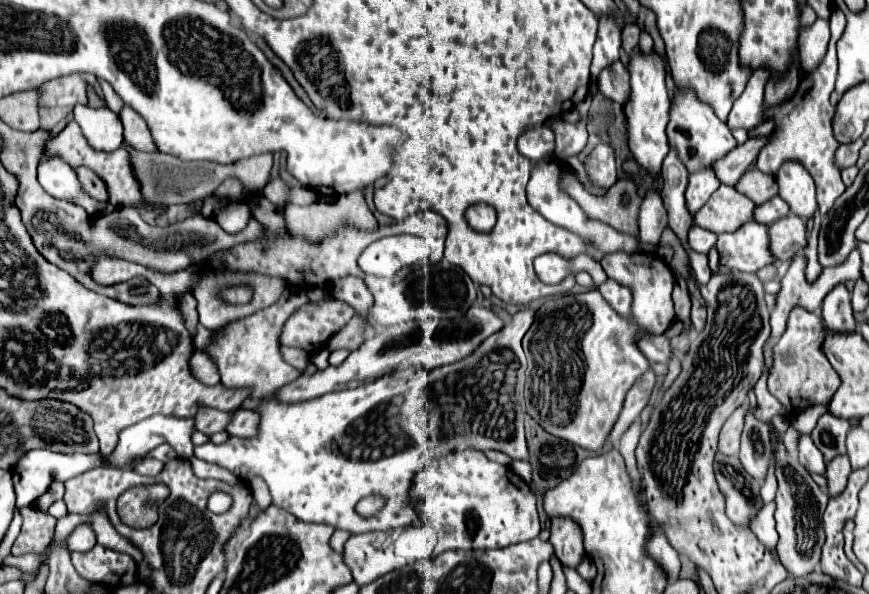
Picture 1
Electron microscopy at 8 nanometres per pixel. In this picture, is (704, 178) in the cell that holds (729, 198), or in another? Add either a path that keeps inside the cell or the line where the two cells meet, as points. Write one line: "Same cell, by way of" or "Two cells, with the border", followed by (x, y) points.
Two cells, with the border (693, 217), (698, 213), (698, 210), (702, 208), (702, 206), (706, 204), (706, 202), (708, 202), (710, 196), (721, 185)

